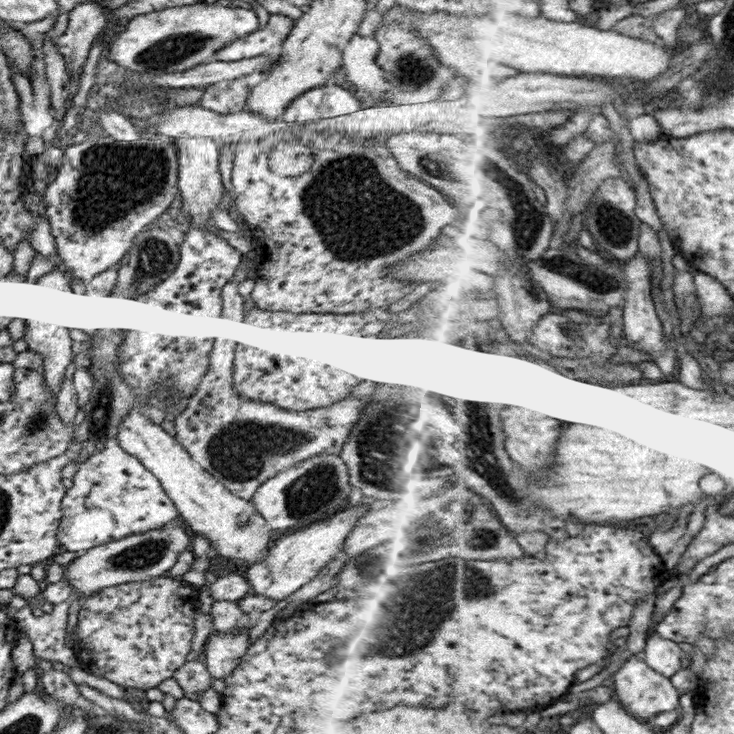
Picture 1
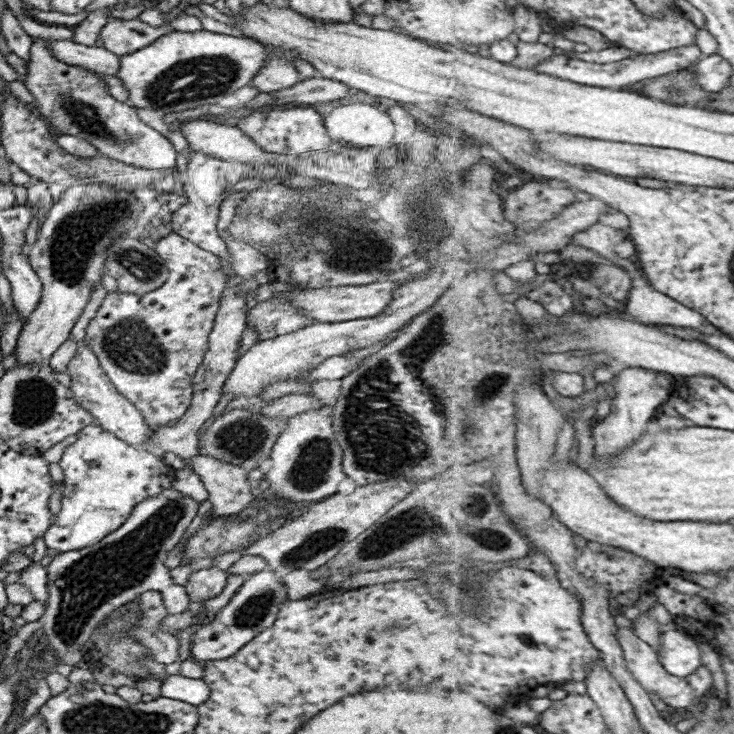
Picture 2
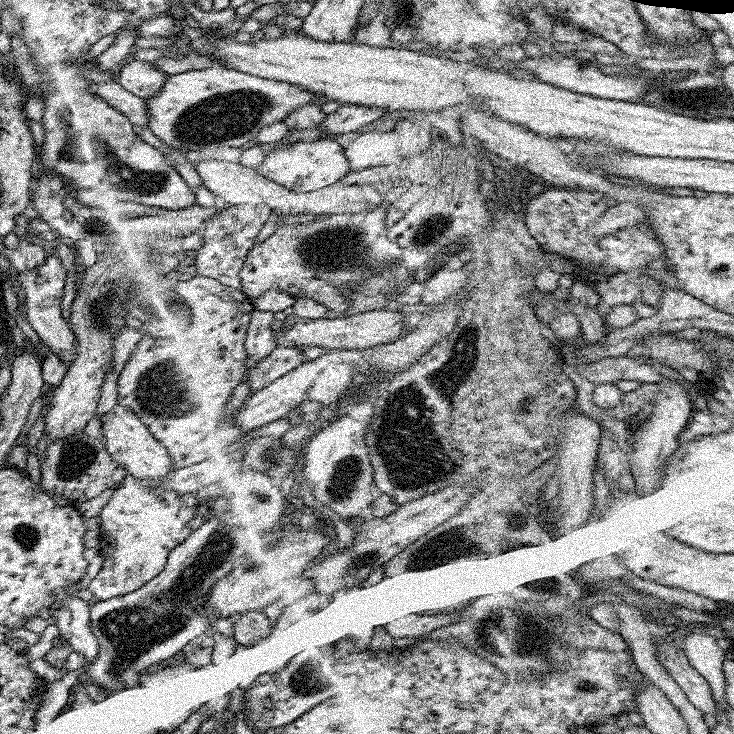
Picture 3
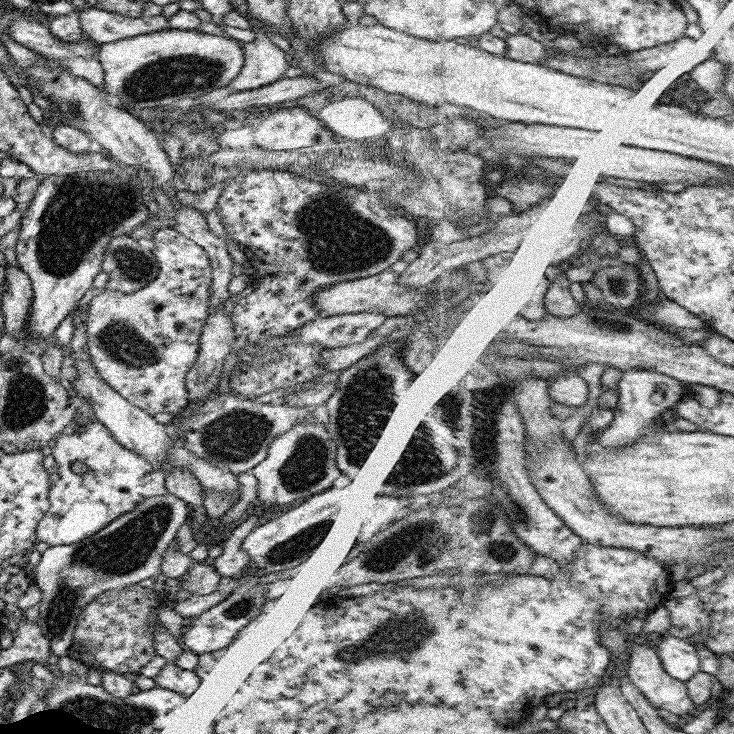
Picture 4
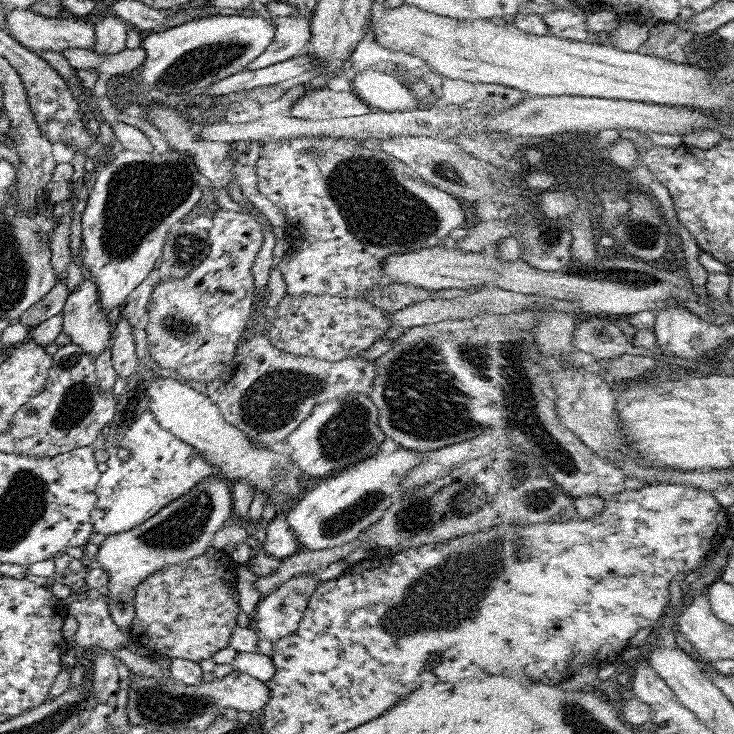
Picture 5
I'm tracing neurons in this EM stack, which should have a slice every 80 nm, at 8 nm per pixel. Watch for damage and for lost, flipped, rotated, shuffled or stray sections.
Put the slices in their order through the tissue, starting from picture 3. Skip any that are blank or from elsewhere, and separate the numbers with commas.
3, 2, 4, 5, 1

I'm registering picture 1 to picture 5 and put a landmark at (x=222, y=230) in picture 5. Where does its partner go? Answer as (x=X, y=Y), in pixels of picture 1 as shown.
(x=192, y=240)

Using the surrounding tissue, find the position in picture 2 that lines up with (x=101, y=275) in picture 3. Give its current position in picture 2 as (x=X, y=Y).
(x=70, y=217)

